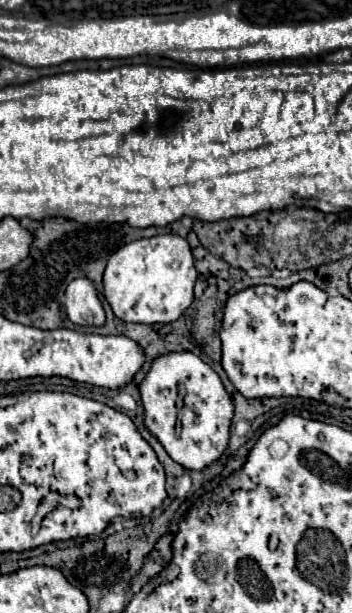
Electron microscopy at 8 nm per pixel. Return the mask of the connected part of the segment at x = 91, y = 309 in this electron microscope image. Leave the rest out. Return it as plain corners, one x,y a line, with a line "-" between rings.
77,279
71,281
65,291
65,309
67,317
75,325
103,325
105,311
97,297
97,291
91,281

